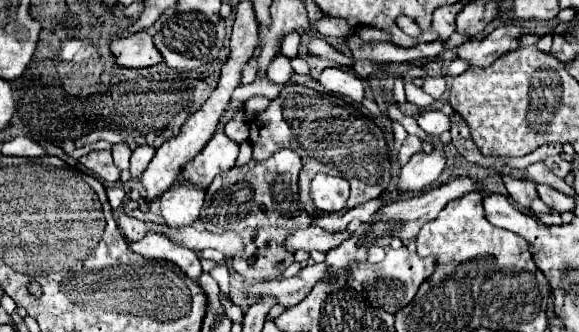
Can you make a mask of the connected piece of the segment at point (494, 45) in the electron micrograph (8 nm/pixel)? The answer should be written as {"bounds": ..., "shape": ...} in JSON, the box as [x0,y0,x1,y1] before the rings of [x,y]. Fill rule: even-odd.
{"bounds":[458,26,526,68],"shape":[[[502,26],[490,32],[484,40],[466,40],[458,46],[458,58],[468,62],[472,68],[490,66],[500,54],[518,48],[518,36],[526,30],[522,26]]]}

